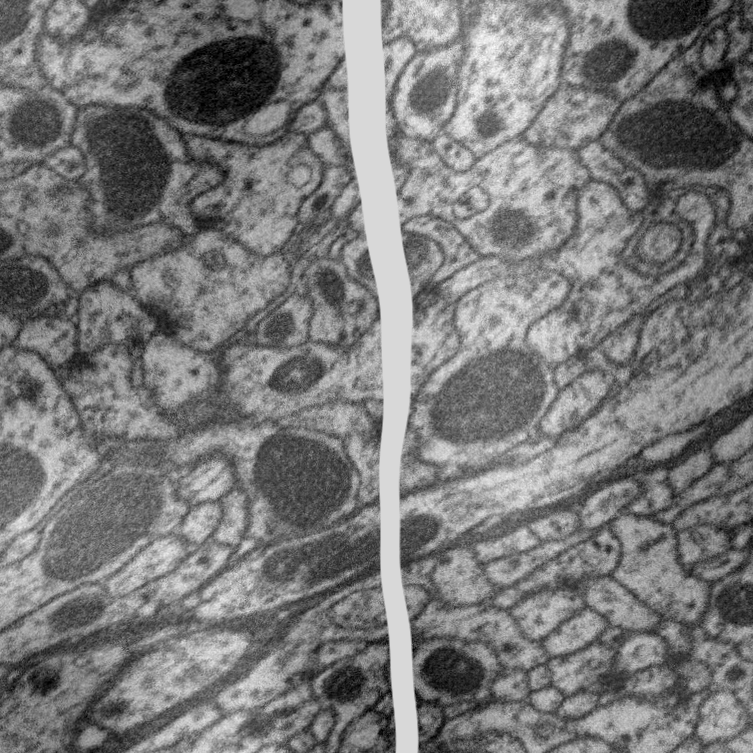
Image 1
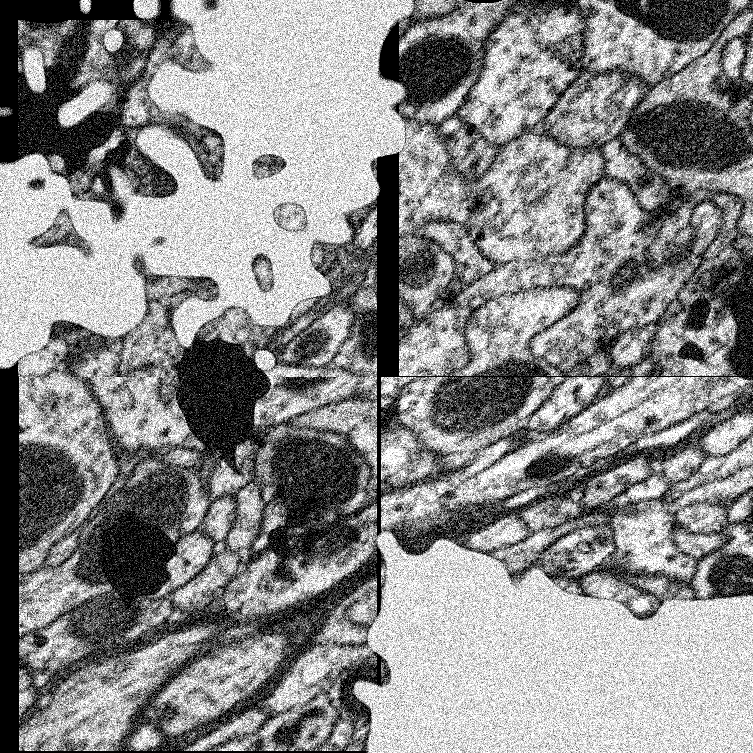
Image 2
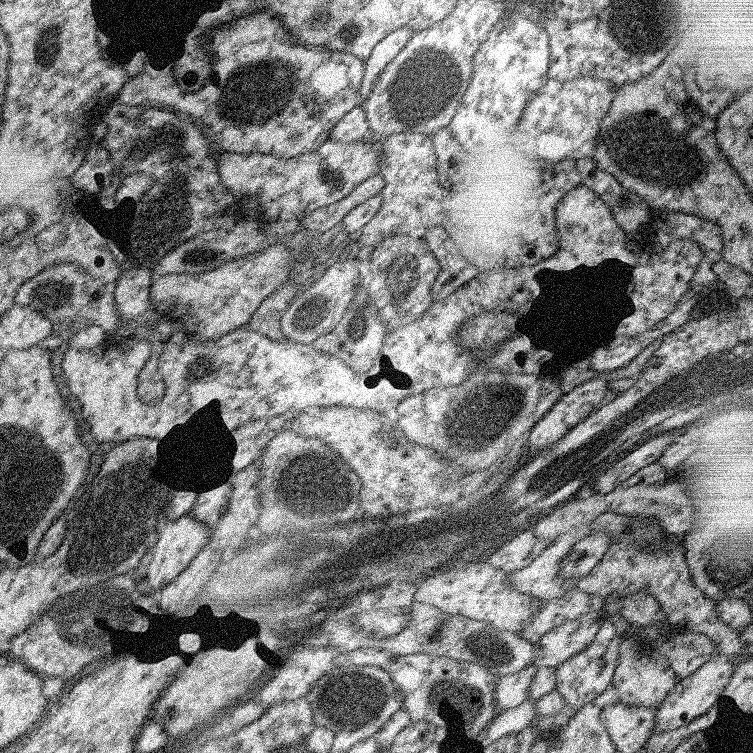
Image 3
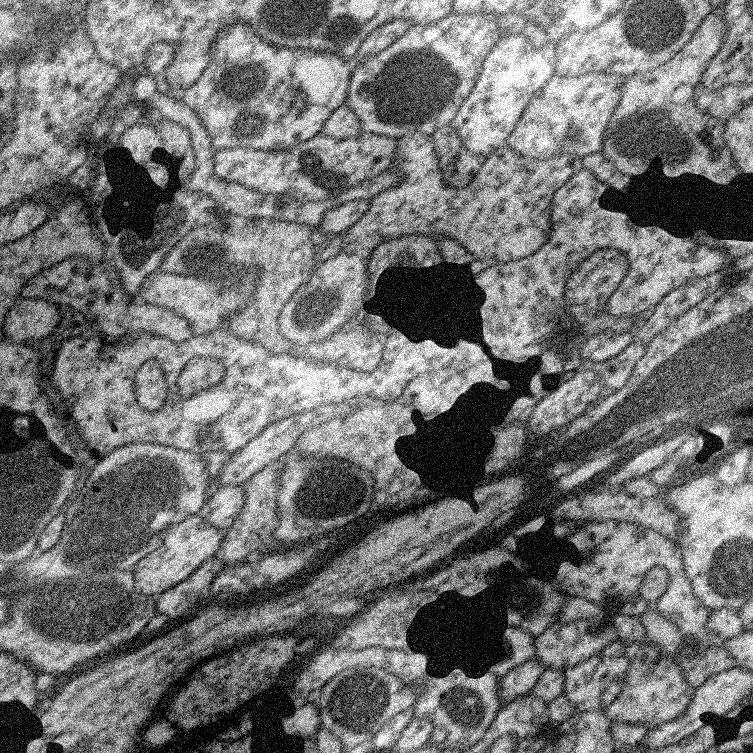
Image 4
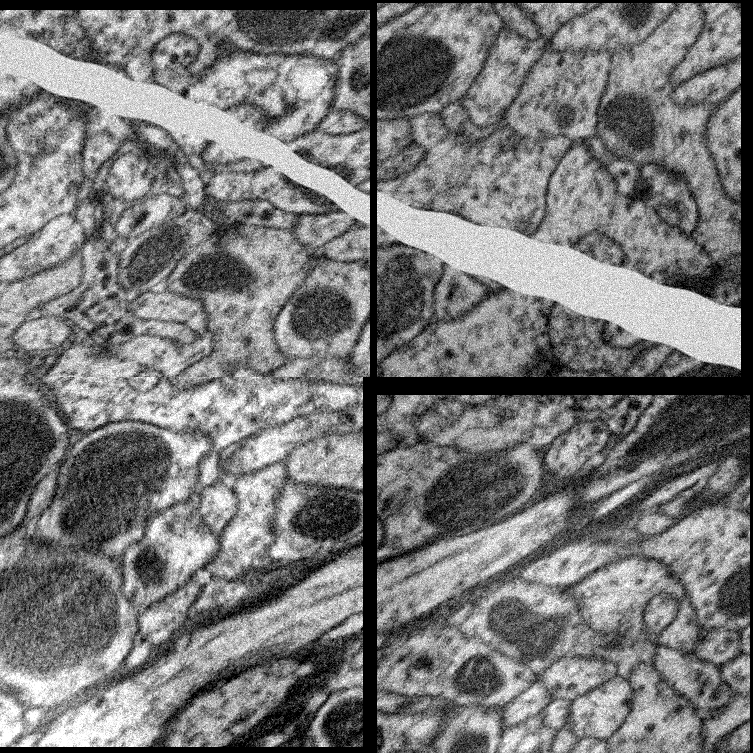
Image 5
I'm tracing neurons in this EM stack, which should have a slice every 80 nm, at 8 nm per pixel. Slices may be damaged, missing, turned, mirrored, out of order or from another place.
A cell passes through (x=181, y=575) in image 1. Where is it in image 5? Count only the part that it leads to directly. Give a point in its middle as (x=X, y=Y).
(x=158, y=626)

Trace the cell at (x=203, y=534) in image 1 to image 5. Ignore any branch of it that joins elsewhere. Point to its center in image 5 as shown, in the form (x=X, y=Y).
(x=216, y=508)

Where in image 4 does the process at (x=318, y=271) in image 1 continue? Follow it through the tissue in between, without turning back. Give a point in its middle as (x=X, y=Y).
(x=356, y=349)

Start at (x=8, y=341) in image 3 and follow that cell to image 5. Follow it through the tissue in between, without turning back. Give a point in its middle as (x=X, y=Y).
(x=41, y=334)

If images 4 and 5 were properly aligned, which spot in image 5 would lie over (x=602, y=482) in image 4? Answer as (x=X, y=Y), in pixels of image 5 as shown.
(x=615, y=515)

